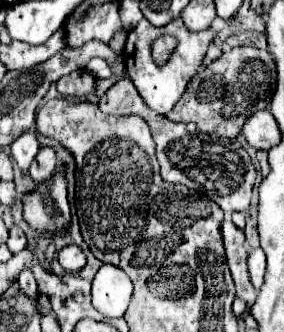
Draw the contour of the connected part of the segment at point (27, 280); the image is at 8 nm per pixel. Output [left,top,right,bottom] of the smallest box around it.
[18,269,38,297]

